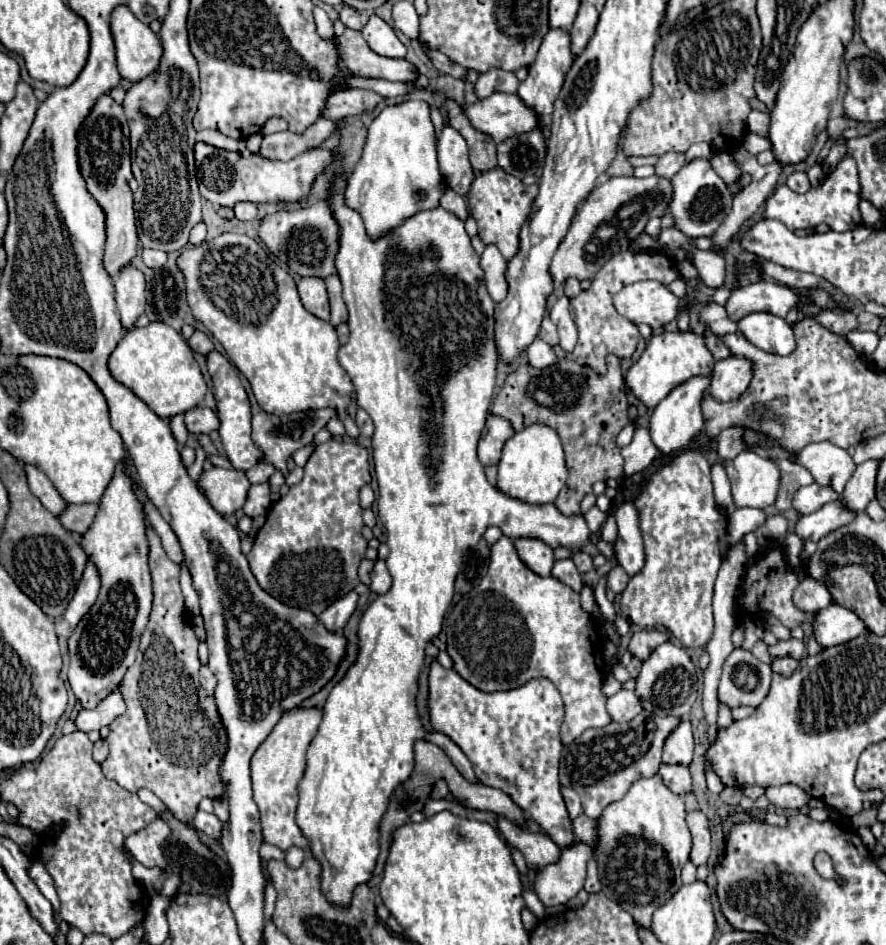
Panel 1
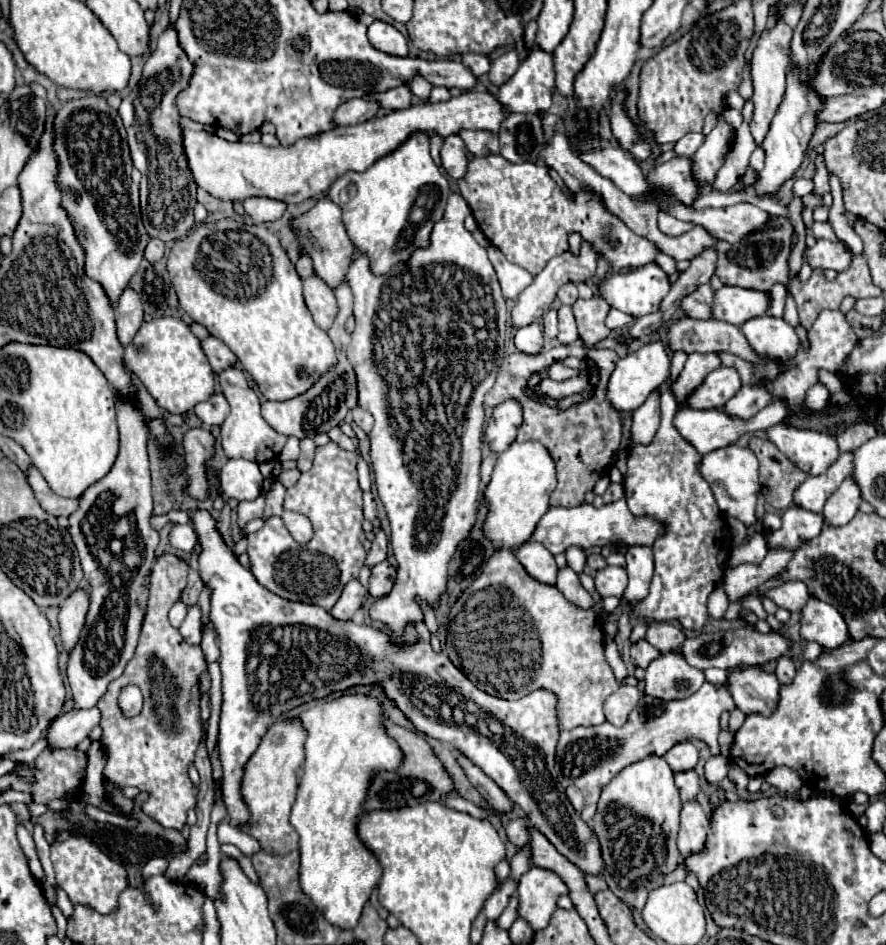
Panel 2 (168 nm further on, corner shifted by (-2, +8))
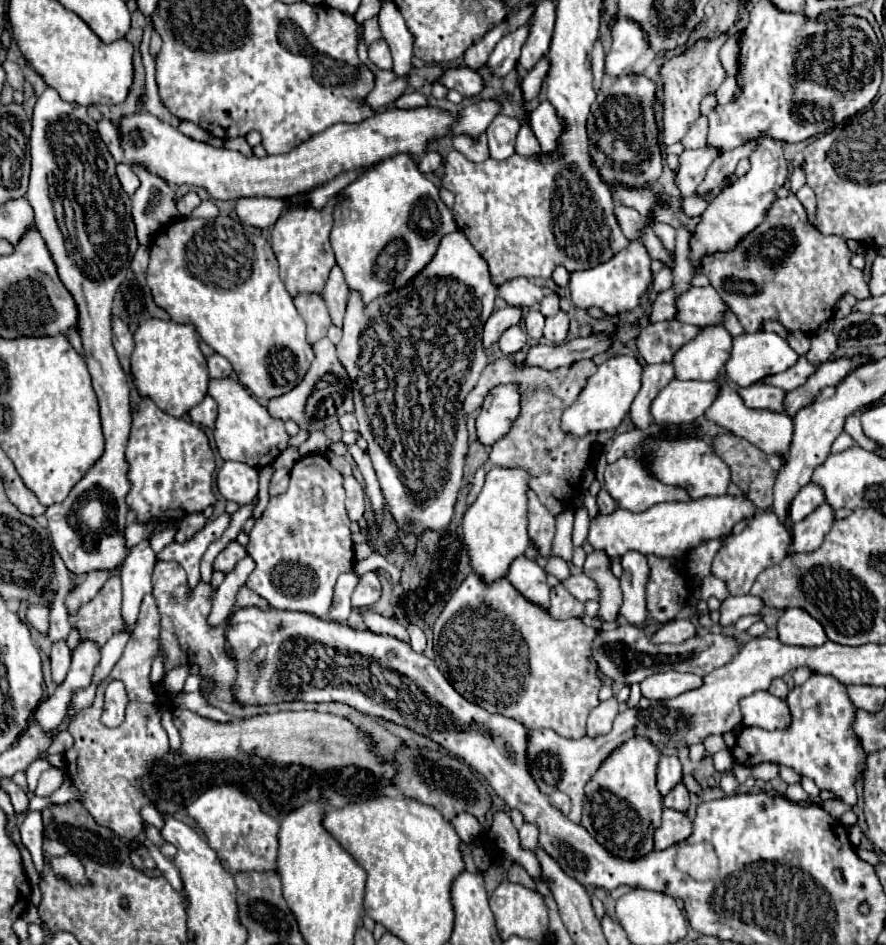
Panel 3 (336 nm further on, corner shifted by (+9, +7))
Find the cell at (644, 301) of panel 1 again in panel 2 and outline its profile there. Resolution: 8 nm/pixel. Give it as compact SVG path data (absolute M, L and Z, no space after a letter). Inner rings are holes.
M656 262L634 268L630 272L606 272L602 278L598 278L598 294L612 308L618 308L634 318L646 316L646 314L652 314L654 310L658 310L660 300L668 294L668 290L670 290L670 280Z

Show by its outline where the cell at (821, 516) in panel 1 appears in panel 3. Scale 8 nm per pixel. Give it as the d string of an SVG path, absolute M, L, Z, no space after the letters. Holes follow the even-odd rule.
M763 511L751 519L745 531L741 531L739 535L731 535L727 539L727 543L715 555L711 571L713 575L717 575L727 583L727 589L731 595L747 595L755 577L763 569L777 565L785 559L791 539L793 539L793 531L789 523L781 523L773 511Z

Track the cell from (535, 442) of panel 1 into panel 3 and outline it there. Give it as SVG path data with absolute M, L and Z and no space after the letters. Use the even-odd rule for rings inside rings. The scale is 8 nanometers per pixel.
M493 465L485 477L485 485L477 501L463 515L463 535L467 539L473 571L483 575L485 581L495 581L503 577L511 561L523 555L529 545L527 491L529 473L525 469Z

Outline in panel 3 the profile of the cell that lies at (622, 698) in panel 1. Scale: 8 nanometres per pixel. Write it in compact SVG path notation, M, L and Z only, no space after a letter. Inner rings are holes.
M615 697L601 701L591 713L589 713L589 721L587 721L587 735L605 735L607 731L611 731L613 719L619 711L619 703Z

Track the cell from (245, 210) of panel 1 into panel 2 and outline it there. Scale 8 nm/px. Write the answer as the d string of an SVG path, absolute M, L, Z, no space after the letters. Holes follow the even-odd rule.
M246 198L244 208L252 216L252 220L256 224L260 224L260 222L278 220L284 214L286 204L278 202L278 200L272 200L272 198Z

